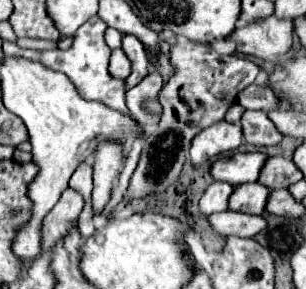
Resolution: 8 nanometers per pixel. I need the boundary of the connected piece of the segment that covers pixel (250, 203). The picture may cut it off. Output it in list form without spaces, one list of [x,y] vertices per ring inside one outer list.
[[[259,182],[239,184],[229,196],[229,208],[245,214],[261,214],[265,210],[265,202],[269,196],[269,188]]]

